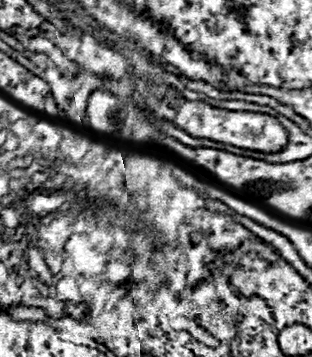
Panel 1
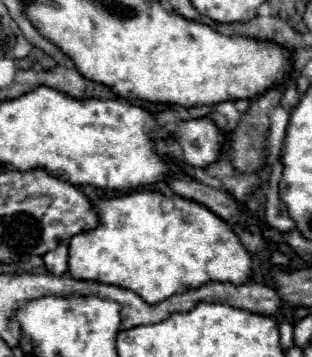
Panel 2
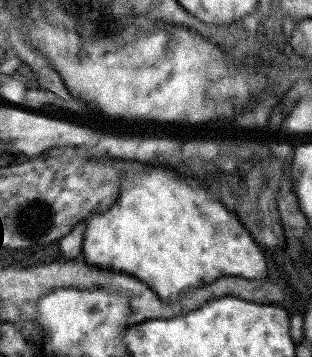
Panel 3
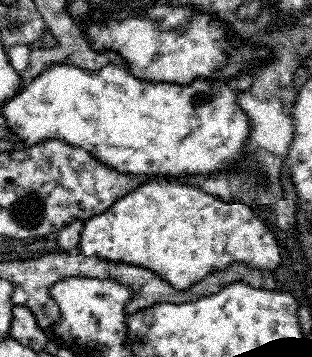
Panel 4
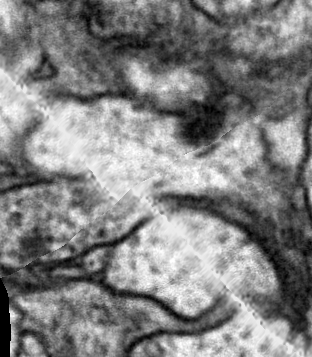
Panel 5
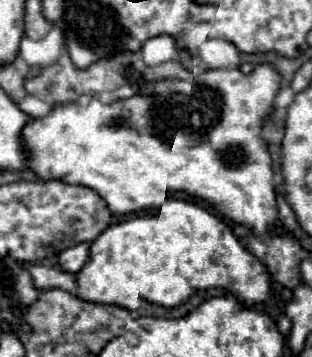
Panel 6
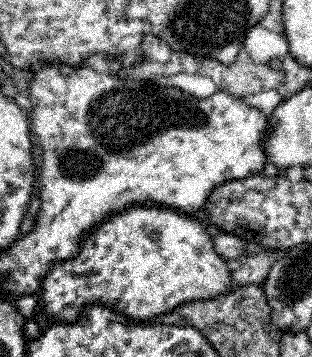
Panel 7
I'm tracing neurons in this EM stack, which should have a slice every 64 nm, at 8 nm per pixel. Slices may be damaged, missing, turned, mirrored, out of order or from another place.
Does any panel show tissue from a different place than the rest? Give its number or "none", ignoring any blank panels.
1

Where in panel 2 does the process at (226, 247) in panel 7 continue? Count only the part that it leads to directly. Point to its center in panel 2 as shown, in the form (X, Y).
(57, 261)

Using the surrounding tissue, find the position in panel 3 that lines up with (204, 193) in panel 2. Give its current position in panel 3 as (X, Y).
(217, 178)

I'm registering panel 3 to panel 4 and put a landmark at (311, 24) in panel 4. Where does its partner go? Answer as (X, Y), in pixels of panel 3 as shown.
(286, 61)

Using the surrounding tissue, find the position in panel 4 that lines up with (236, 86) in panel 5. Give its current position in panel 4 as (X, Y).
(238, 57)

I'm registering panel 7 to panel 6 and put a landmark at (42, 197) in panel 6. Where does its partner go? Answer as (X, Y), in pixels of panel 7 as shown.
(266, 188)

